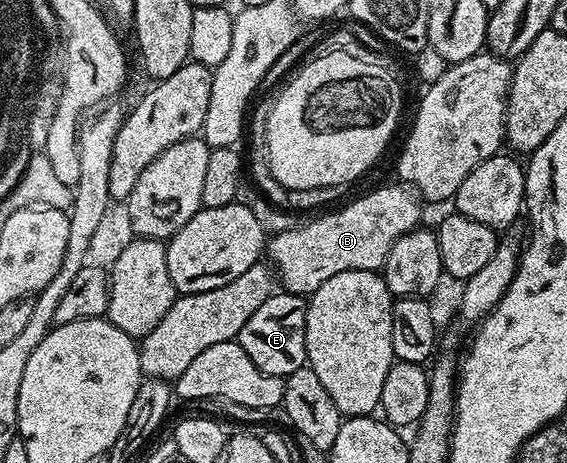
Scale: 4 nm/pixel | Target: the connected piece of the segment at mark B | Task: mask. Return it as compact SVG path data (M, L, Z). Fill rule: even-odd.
M397 185L398 187L378 187L375 191L370 191L367 195L362 195L359 199L354 199L351 203L343 202L341 206L337 209L327 210L325 213L319 214L317 217L319 219L314 219L311 223L306 223L303 227L294 227L291 231L282 231L278 236L275 237L274 240L269 240L268 243L268 259L270 255L269 262L271 264L278 263L278 271L276 267L276 279L279 284L282 283L287 292L292 295L301 295L303 297L309 297L314 294L314 291L320 286L324 285L324 281L328 281L328 277L336 277L336 273L344 273L345 271L377 271L381 272L386 265L386 258L388 257L388 253L392 249L392 245L396 242L400 237L404 237L404 233L408 233L409 231L415 230L419 226L418 223L422 219L422 207L423 204L420 202L419 196L415 194L411 188L405 185Z

